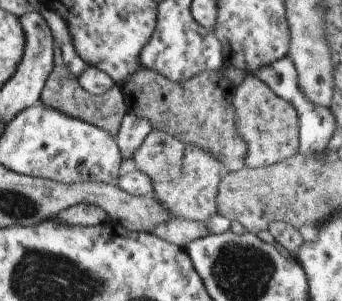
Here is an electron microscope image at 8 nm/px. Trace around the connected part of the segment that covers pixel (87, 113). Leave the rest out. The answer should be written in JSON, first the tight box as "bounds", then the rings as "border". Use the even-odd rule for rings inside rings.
{"bounds":[40,62,127,138],"border":[[[64,62],[53,67],[43,87],[40,101],[51,108],[58,109],[59,112],[66,112],[106,130],[113,138],[118,135],[122,118],[127,112],[125,95],[120,86],[114,85],[111,90],[102,95],[90,94],[80,86],[76,76],[71,76],[71,73],[67,72]]]}

